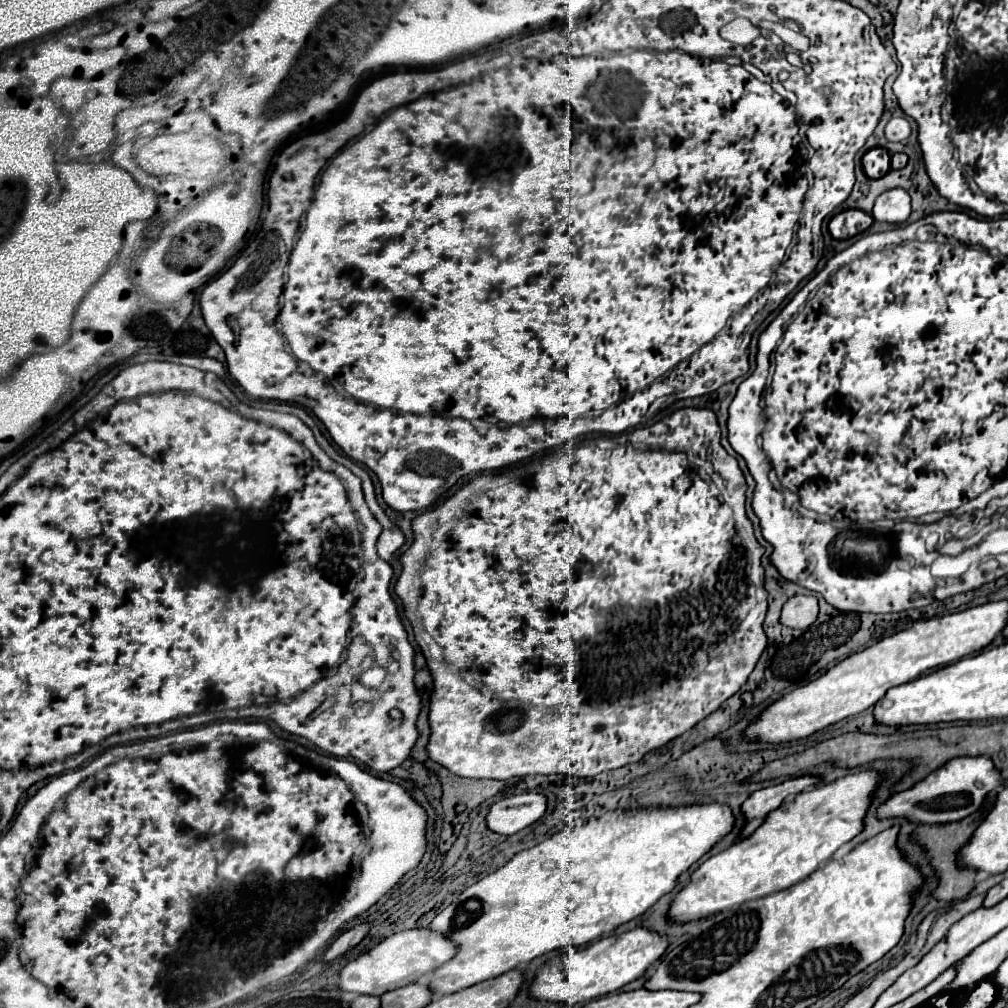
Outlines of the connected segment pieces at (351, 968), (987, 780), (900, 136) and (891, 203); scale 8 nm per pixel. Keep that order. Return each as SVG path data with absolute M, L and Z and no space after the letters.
M417 928L403 930L385 938L373 950L361 954L357 960L351 960L347 966L343 966L339 972L339 990L367 994L367 996L381 996L389 990L413 982L421 974L433 972L453 956L455 956L455 946L441 934L431 930L417 930Z
M957 756L927 774L923 780L913 784L913 788L893 794L887 802L883 802L875 816L879 820L885 818L905 818L911 824L949 824L957 822L969 814L973 814L987 792L995 790L1001 780L1001 774L995 770L993 762L987 756Z
M891 118L885 126L885 138L889 142L899 142L899 140L905 140L909 136L911 128L909 128L909 122L905 118Z
M893 188L881 194L873 206L873 218L877 222L889 224L903 224L911 214L911 198L905 190Z

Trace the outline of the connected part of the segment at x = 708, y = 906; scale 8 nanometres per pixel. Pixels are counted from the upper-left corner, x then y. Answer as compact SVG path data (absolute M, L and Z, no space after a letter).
M859 772L859 774L839 778L831 784L799 792L793 798L785 800L777 810L767 814L765 822L751 836L747 836L745 840L739 840L737 844L729 846L727 850L723 850L715 856L711 856L689 876L689 882L673 898L673 902L667 910L667 920L671 924L687 924L687 922L703 920L717 912L733 908L737 904L787 890L793 884L797 884L799 880L807 878L811 872L817 870L817 866L821 862L827 862L829 856L837 848L841 848L845 842L849 842L863 830L863 816L871 802L871 792L875 790L877 780L879 778L875 772Z

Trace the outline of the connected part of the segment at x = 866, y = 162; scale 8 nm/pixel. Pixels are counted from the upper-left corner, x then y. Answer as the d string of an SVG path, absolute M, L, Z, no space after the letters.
M873 148L863 156L863 170L869 178L883 178L883 174L887 174L887 170L891 170L889 166L889 154L883 148Z

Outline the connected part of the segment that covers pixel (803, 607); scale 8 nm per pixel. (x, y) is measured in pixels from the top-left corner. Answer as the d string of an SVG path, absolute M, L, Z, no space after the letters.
M791 596L781 610L781 624L789 628L809 628L819 614L819 602L815 596Z

